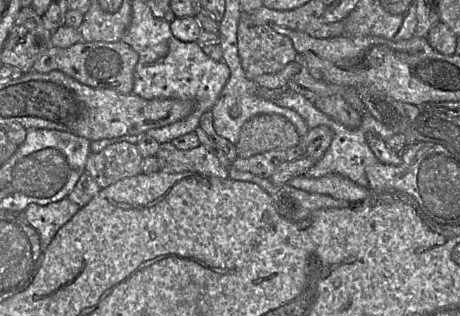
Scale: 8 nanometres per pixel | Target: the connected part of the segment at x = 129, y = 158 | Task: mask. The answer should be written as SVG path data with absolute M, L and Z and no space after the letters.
M120 142L88 155L85 171L104 189L119 180L141 173L143 157L136 144Z

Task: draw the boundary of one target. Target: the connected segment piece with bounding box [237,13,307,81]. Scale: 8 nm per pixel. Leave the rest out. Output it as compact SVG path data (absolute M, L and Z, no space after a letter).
M242 13L237 29L237 47L243 72L247 79L264 74L275 74L285 68L290 62L298 62L307 67L304 55L298 54L288 36L275 32L268 25L257 25L248 14Z

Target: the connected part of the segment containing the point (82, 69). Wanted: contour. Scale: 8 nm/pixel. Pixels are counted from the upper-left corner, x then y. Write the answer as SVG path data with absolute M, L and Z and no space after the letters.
M80 41L68 48L50 47L33 65L33 71L49 73L58 70L81 84L92 88L108 88L121 94L130 94L133 89L134 70L138 54L128 44L118 42Z

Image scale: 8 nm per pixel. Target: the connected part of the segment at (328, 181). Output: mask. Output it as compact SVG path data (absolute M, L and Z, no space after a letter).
M336 173L319 178L297 176L290 179L287 184L309 193L324 194L334 199L346 200L351 204L361 203L371 195L371 191L367 187L362 187Z

